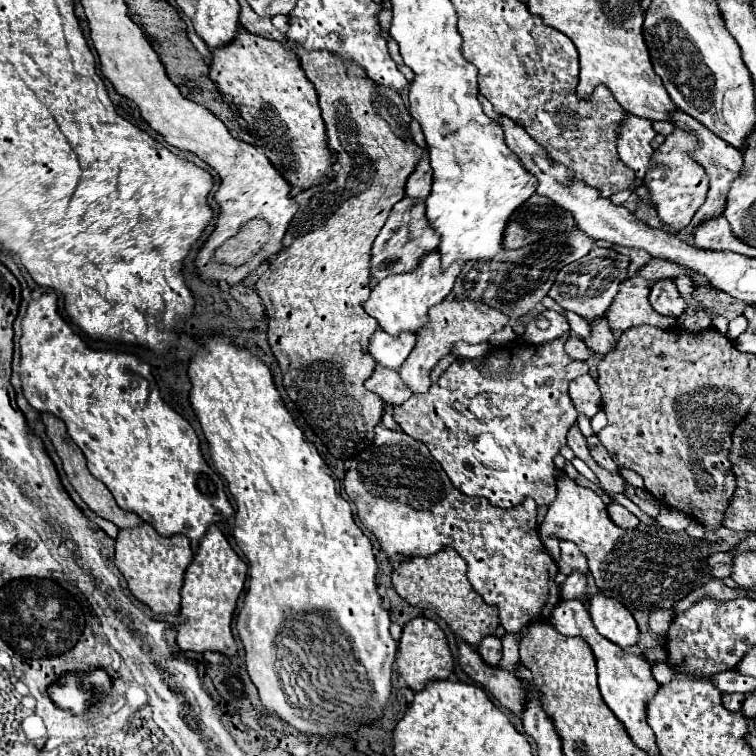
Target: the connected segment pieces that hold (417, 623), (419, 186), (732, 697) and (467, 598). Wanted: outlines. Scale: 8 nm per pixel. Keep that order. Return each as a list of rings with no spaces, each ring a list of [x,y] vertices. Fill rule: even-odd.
[[[425,617],[411,619],[403,627],[403,637],[399,641],[399,655],[395,663],[397,663],[399,675],[405,679],[407,687],[413,691],[421,691],[429,681],[447,679],[453,673],[453,655],[449,651],[445,633],[435,621],[425,619]]]
[[[423,157],[417,163],[417,169],[409,175],[407,183],[405,183],[405,195],[409,197],[419,197],[425,199],[429,195],[431,189],[431,165],[429,165],[429,157]]]
[[[723,693],[723,705],[729,711],[741,711],[743,701],[745,701],[743,693]]]
[[[445,549],[427,559],[413,557],[404,560],[393,571],[391,581],[399,597],[417,609],[435,611],[453,629],[453,633],[457,633],[471,647],[477,647],[483,637],[493,635],[499,627],[497,609],[485,605],[481,595],[475,593],[467,579],[467,563],[457,553],[453,553],[453,549]]]

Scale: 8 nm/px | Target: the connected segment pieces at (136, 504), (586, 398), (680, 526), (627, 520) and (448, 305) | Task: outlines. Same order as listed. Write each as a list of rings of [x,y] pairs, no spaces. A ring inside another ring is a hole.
[[[45,293],[27,307],[23,317],[19,377],[31,407],[49,411],[65,421],[71,439],[87,457],[89,471],[109,487],[117,505],[123,511],[137,513],[159,535],[171,537],[181,533],[189,539],[201,539],[209,525],[233,515],[223,479],[203,459],[193,427],[161,399],[155,377],[151,375],[151,365],[127,351],[93,349],[59,315],[55,293]]]
[[[581,375],[569,385],[569,397],[577,413],[591,419],[597,411],[601,411],[601,391],[591,375]]]
[[[663,505],[657,515],[657,523],[669,531],[683,531],[691,523],[691,517],[687,513],[681,513],[679,509],[669,509],[667,505]]]
[[[611,503],[611,505],[607,507],[607,511],[609,511],[611,521],[613,521],[613,523],[617,523],[619,527],[635,529],[635,527],[639,525],[639,519],[637,519],[631,511],[627,511],[625,507],[621,507],[621,505],[617,505],[617,503]]]
[[[447,297],[445,301],[441,301],[439,305],[429,309],[427,325],[423,325],[415,333],[417,335],[415,347],[409,353],[407,361],[399,369],[401,379],[409,385],[409,389],[413,393],[425,393],[425,389],[429,389],[429,371],[433,369],[433,365],[441,357],[449,355],[449,349],[451,349],[453,343],[457,343],[457,341],[465,341],[465,343],[471,343],[471,345],[473,343],[485,343],[485,341],[489,341],[489,337],[495,331],[501,331],[507,323],[509,323],[509,317],[505,317],[505,313],[501,313],[497,309],[491,309],[481,299],[457,301],[457,299]]]

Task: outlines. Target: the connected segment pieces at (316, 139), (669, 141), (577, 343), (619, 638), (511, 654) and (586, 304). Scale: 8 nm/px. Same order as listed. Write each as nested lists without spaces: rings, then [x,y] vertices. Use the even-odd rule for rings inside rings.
[[[239,29],[235,41],[221,49],[213,49],[211,53],[213,63],[209,77],[217,83],[219,91],[231,97],[259,141],[253,145],[263,149],[285,181],[291,187],[309,189],[335,177],[335,159],[327,145],[317,91],[301,69],[297,55],[291,49],[283,49],[281,43],[251,35],[245,29]]]
[[[675,129],[669,137],[665,137],[665,143],[653,151],[653,161],[651,161],[653,167],[643,177],[643,185],[649,189],[649,197],[651,203],[655,205],[659,221],[671,227],[673,231],[685,229],[685,225],[689,225],[689,221],[693,219],[693,215],[705,203],[707,197],[709,179],[705,177],[701,165],[697,165],[689,155],[689,151],[695,147],[697,143],[691,133]]]
[[[571,337],[571,339],[565,343],[565,351],[567,351],[567,355],[569,355],[571,359],[579,359],[579,361],[587,361],[587,359],[593,355],[593,351],[591,351],[589,347],[585,347],[583,339],[579,339],[579,337]]]
[[[603,593],[589,597],[589,613],[597,627],[597,631],[607,637],[609,641],[617,643],[619,647],[627,649],[631,645],[637,645],[639,629],[629,613],[627,607],[623,607],[619,601],[605,597]]]
[[[505,635],[503,639],[503,657],[499,661],[499,667],[515,673],[517,671],[517,663],[519,663],[519,645],[517,645],[517,635]]]
[[[595,247],[595,249],[591,249],[589,255],[581,257],[581,261],[575,261],[573,265],[567,267],[567,271],[563,269],[557,275],[557,279],[549,291],[549,297],[555,299],[563,309],[575,311],[589,321],[601,319],[601,317],[605,317],[613,297],[617,295],[619,283],[629,279],[629,275],[627,275],[629,263],[631,263],[631,259],[627,255],[619,255],[613,249]]]

